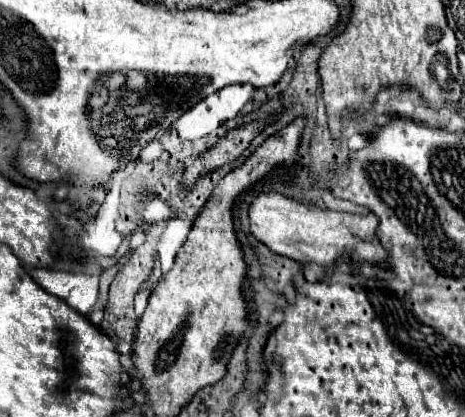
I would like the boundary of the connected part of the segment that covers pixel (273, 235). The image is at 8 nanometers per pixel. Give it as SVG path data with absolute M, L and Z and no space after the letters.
M277 191L257 195L249 205L249 231L251 235L267 245L273 253L285 255L299 263L315 261L321 267L333 267L335 261L351 251L353 261L373 261L381 263L387 257L387 251L375 237L379 221L375 215L353 215L333 209L321 209L313 205L299 203L291 197L285 197Z

